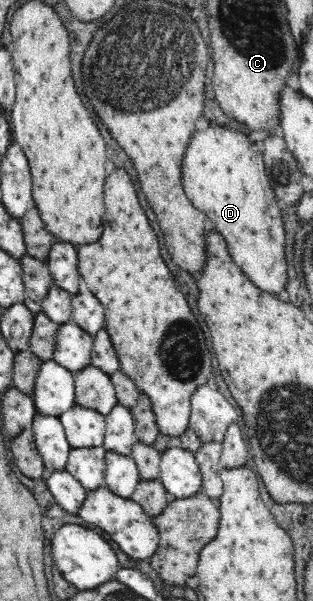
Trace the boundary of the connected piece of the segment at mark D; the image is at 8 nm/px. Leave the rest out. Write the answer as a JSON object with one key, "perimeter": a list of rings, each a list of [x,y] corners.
{"perimeter":[[[211,124],[207,129],[196,130],[194,135],[190,138],[188,142],[188,147],[186,148],[184,159],[182,162],[182,185],[184,185],[185,194],[188,199],[194,204],[196,209],[199,209],[202,213],[205,213],[210,225],[218,232],[223,239],[225,239],[227,245],[227,252],[231,255],[235,264],[247,275],[251,282],[264,289],[264,291],[270,291],[270,293],[278,293],[280,289],[284,289],[286,285],[286,279],[288,279],[288,273],[286,273],[286,253],[284,253],[284,221],[282,221],[282,213],[280,213],[280,207],[276,204],[278,200],[271,188],[270,182],[268,181],[268,176],[266,173],[266,166],[263,160],[263,152],[258,149],[256,142],[250,141],[247,135],[239,130],[230,128],[229,126],[219,126],[218,124]]]}

